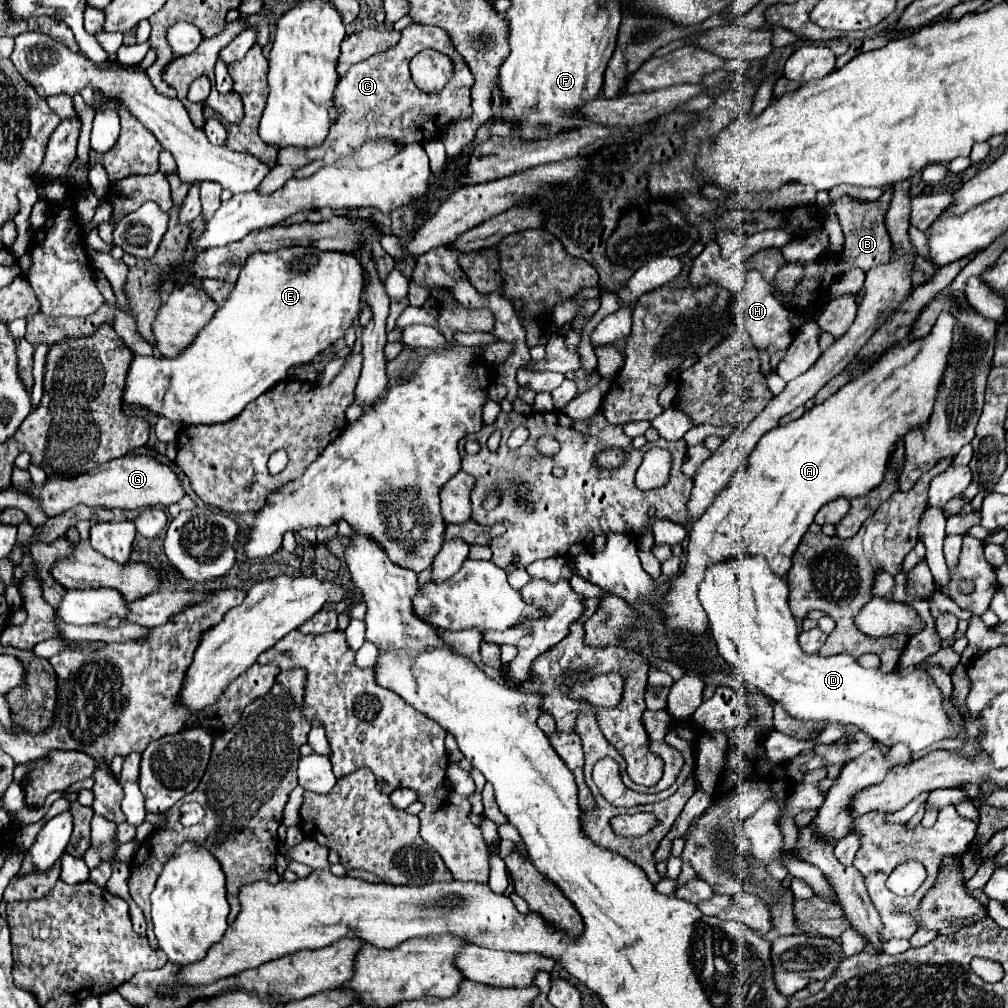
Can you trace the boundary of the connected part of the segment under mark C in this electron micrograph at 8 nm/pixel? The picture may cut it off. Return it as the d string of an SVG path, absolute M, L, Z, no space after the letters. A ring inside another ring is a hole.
M412 24L406 26L402 32L400 42L376 56L370 56L364 62L354 64L340 80L338 88L334 92L334 108L336 108L336 118L334 124L330 126L330 132L326 140L318 148L282 148L278 152L276 166L270 170L270 174L264 178L258 190L264 194L270 194L286 184L294 176L296 170L304 168L308 162L314 158L322 160L336 160L338 156L348 154L352 148L360 146L362 142L370 138L390 138L400 144L424 144L432 136L440 134L440 128L456 122L460 118L470 116L470 88L474 84L474 76L470 68L466 68L462 56L452 48L448 34L438 28L438 26L424 26L424 24ZM424 48L438 50L446 54L454 62L452 78L446 82L446 86L438 94L428 94L422 92L410 76L408 64L414 54L418 54ZM280 154L302 154L302 156L280 156ZM270 182L270 190L268 190Z

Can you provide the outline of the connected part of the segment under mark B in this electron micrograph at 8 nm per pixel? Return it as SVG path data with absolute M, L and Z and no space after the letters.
M886 190L884 196L876 202L860 204L860 202L854 202L850 196L840 196L834 202L834 212L836 212L836 216L842 224L844 236L846 236L846 244L844 244L846 260L849 260L853 267L860 268L862 272L868 272L874 266L890 262L892 244L890 244L890 236L884 226L884 216L890 206L890 198L892 198L892 190Z

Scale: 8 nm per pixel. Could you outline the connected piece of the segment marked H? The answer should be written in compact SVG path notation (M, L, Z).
M758 272L746 274L746 288L738 296L734 296L732 312L734 312L734 324L750 334L750 338L758 350L768 350L770 354L774 354L774 352L786 350L790 346L792 332L794 332L788 322L790 312L782 304L778 304L770 284L766 284L766 280L762 280L762 276L758 276Z

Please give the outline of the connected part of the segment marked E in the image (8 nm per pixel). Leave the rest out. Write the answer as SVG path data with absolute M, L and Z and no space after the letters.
M282 248L282 250L274 250L274 252L258 252L252 254L246 264L240 270L240 276L230 292L230 296L226 298L224 304L220 304L220 308L214 312L212 320L198 332L198 336L176 356L176 358L154 358L154 356L134 356L130 370L128 370L128 378L126 378L126 388L124 388L124 396L128 406L140 406L156 416L168 418L172 424L176 426L200 426L200 424L222 424L232 420L234 416L238 416L250 402L254 402L260 394L268 392L270 388L274 388L278 382L286 380L286 370L298 364L306 364L310 362L318 352L326 350L328 346L332 346L338 338L344 336L344 332L352 326L352 322L358 318L358 308L360 308L360 300L362 300L362 290L364 290L364 270L360 266L360 262L352 256L352 254L340 254L340 252L322 252L318 248Z

